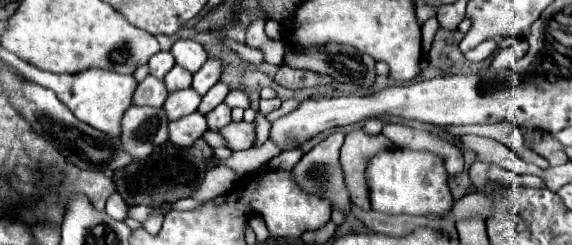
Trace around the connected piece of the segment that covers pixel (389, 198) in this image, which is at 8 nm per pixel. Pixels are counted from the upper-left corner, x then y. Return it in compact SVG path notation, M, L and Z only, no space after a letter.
M394 148L388 152L378 152L368 162L366 184L372 210L382 214L446 216L454 202L448 188L448 172L444 168L444 160L428 150Z

